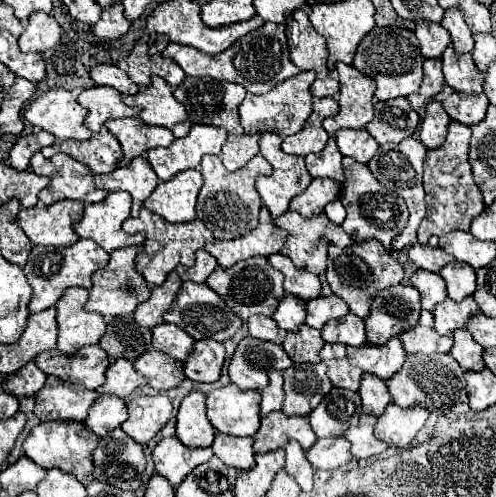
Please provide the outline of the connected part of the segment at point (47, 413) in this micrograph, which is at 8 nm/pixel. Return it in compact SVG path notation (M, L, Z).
M47 375L45 387L35 397L33 413L41 421L85 421L97 397L97 391Z

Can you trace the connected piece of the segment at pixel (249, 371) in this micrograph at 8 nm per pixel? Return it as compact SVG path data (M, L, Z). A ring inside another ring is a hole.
M245 337L235 349L235 355L229 365L229 377L231 383L241 389L261 391L269 383L269 369L285 371L287 367L291 367L291 363L293 361L281 345L255 337Z

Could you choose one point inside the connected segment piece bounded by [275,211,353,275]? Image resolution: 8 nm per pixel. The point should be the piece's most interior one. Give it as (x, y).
(307, 237)

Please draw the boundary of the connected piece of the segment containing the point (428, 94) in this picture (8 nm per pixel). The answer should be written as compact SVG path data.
M425 59L423 63L423 83L419 87L417 93L407 95L411 107L415 111L423 109L427 105L427 101L437 95L443 87L443 73L441 73L441 59Z

